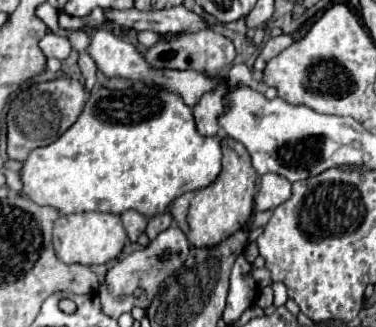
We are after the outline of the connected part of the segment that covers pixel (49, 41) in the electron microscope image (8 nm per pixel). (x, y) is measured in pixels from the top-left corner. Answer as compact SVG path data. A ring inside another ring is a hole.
M47 32L47 34L41 38L39 48L43 50L43 54L45 54L47 58L59 58L59 60L67 58L69 52L71 52L71 44L67 42L67 38L57 36L57 34L53 34L53 32Z

